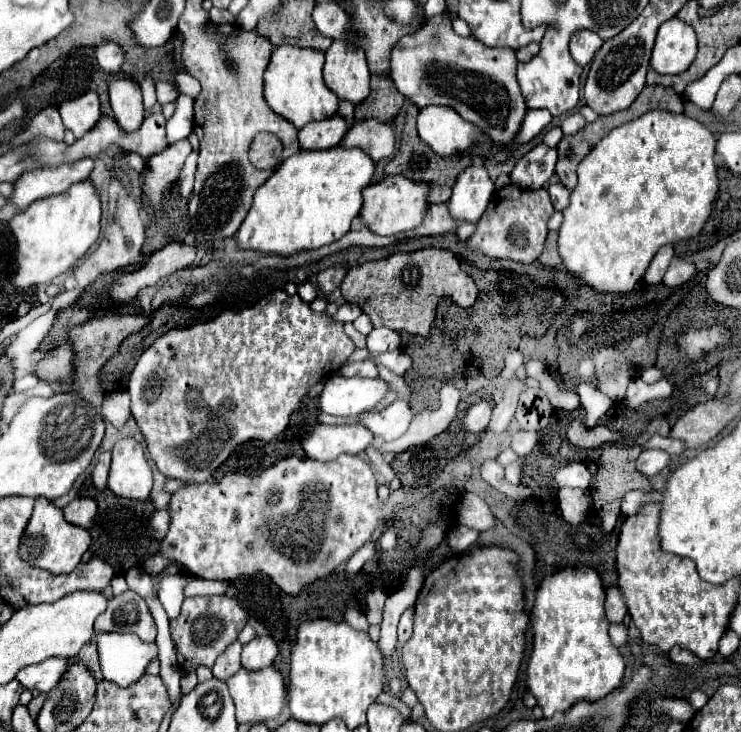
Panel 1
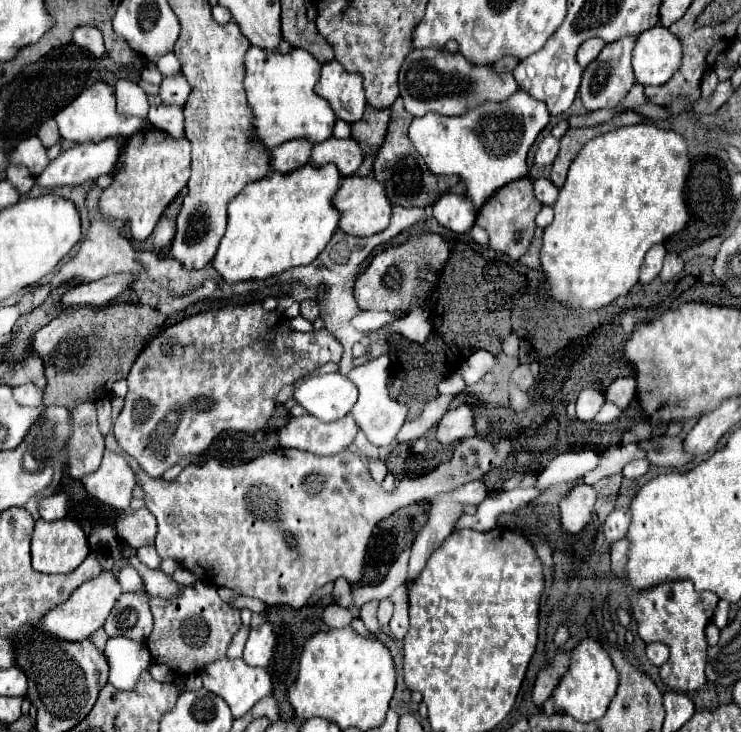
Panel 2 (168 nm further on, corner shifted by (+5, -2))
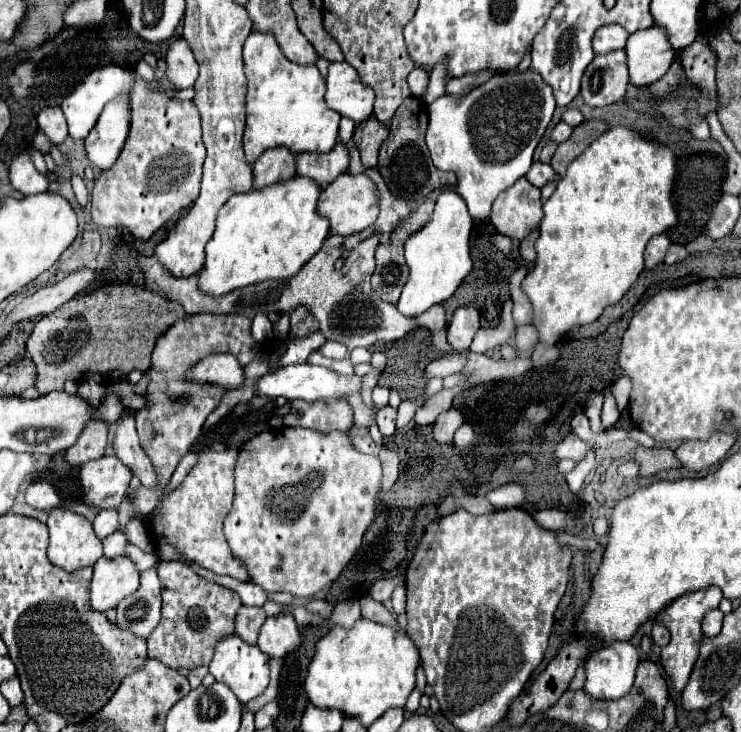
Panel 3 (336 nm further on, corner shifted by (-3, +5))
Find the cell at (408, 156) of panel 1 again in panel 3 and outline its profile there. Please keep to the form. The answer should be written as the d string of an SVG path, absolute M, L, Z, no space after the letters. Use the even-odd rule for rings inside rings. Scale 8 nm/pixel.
M408 97L394 113L392 123L390 123L390 135L380 147L380 159L378 159L380 175L384 177L392 195L402 197L404 201L422 201L436 187L454 187L456 185L454 173L442 173L440 169L436 169L432 165L428 147L424 143L426 125L428 125L428 111L426 111L424 103L420 99Z

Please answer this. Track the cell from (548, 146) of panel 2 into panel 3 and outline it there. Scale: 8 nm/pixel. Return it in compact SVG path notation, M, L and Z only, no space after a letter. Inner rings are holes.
M560 121L560 123L552 129L552 141L554 141L554 143L562 143L562 141L566 141L566 139L570 137L570 133L572 133L572 127L570 127L568 123Z

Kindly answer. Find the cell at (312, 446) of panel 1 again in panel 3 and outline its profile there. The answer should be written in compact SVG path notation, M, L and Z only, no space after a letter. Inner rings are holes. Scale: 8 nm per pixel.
M346 399L332 403L292 401L292 411L284 415L284 427L304 427L316 433L348 433L354 425L354 411Z

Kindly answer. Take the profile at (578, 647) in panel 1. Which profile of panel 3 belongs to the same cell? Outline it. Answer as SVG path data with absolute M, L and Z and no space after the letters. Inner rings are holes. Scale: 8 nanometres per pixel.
M614 641L608 647L592 651L584 663L586 683L582 691L594 701L616 701L634 685L634 673L640 655L628 641Z

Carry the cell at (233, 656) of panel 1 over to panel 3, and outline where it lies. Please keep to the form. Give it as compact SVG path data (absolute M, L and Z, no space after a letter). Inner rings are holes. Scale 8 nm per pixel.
M242 607L236 615L236 635L242 637L246 643L256 645L258 631L266 619L266 613L262 607Z

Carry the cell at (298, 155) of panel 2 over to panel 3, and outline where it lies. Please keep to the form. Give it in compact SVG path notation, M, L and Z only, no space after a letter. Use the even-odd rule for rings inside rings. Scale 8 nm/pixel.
M286 147L264 151L254 163L254 189L296 177L296 153Z

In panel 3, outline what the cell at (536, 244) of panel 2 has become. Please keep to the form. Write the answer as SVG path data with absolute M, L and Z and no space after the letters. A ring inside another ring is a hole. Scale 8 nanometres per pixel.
M534 229L534 231L520 243L520 255L522 255L524 261L534 261L534 259L536 259L536 249L534 249L534 245L536 245L538 235L540 235L540 231Z

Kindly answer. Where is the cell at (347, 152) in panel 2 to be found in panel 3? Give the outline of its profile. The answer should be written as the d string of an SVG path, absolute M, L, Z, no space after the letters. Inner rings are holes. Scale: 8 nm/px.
M336 143L336 147L328 153L300 153L298 157L296 157L298 175L314 179L316 183L320 183L320 187L330 185L338 175L346 173L350 163L350 151L344 143Z

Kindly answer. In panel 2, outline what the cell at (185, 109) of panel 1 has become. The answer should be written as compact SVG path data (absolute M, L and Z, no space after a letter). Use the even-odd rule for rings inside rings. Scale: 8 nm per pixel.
M96 82L80 98L70 102L60 114L56 114L56 122L60 128L60 134L68 142L86 142L86 140L100 140L110 136L128 136L138 132L140 128L148 126L148 120L140 120L136 116L124 116L116 110L116 92L108 82Z

